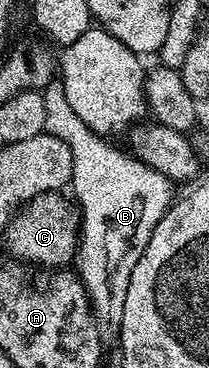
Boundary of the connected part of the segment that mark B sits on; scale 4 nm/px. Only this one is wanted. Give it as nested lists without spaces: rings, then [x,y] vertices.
[[[52,82],[42,89],[45,102],[45,126],[50,136],[61,138],[73,154],[73,174],[70,191],[79,195],[77,207],[81,213],[79,247],[73,261],[74,271],[85,286],[91,300],[91,310],[99,323],[99,335],[115,338],[119,334],[119,323],[125,314],[125,294],[129,290],[129,278],[137,258],[145,254],[149,238],[157,222],[167,213],[173,203],[172,181],[165,174],[154,172],[149,166],[126,151],[114,148],[114,143],[91,132],[69,106],[65,98],[65,86]]]

